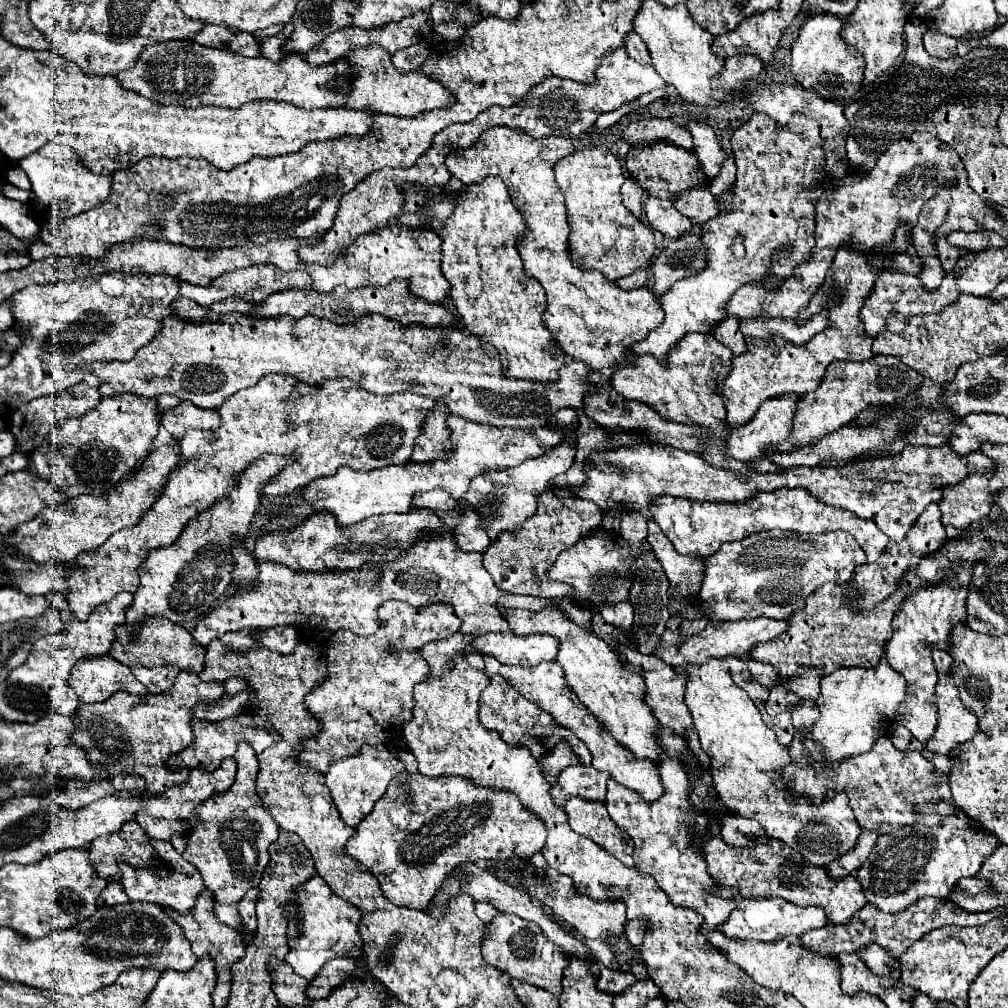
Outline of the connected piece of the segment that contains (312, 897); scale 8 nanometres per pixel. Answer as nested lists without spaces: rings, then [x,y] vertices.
[[[313,876],[309,882],[303,884],[303,888],[297,890],[297,904],[289,906],[289,954],[285,962],[291,964],[295,974],[311,982],[327,960],[359,958],[363,950],[363,942],[359,940],[357,932],[359,918],[361,912],[357,912],[357,908],[353,908],[347,900],[335,896],[335,892],[331,892],[323,878]]]

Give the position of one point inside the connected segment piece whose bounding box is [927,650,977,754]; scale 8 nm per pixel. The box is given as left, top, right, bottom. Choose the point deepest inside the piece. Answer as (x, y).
(955, 723)

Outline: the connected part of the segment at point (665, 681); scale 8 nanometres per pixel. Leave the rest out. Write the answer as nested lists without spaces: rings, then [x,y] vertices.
[[[619,644],[617,646],[617,654],[623,654],[625,662],[633,664],[633,666],[639,666],[643,672],[643,680],[645,680],[645,704],[651,708],[651,712],[655,712],[655,718],[661,722],[661,724],[667,724],[671,726],[679,736],[683,736],[683,730],[685,726],[691,726],[691,714],[689,714],[689,708],[685,706],[683,702],[683,694],[685,694],[685,684],[687,684],[687,678],[683,674],[675,674],[673,666],[665,664],[663,660],[659,660],[659,656],[643,656],[639,654],[637,650],[629,648],[629,646],[623,646]]]

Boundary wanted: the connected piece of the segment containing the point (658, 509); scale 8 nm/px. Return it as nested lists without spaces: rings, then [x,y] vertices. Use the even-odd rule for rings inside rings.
[[[779,488],[773,492],[761,492],[755,498],[741,504],[693,502],[683,498],[677,500],[671,496],[661,496],[651,502],[651,512],[659,528],[673,542],[675,550],[687,556],[697,556],[697,554],[711,556],[725,542],[743,540],[745,536],[751,536],[761,530],[773,530],[773,528],[791,530],[791,532],[809,532],[809,534],[823,534],[843,528],[849,534],[853,534],[853,538],[857,538],[869,562],[875,562],[883,554],[889,542],[887,536],[879,528],[875,528],[875,524],[871,524],[871,520],[857,518],[849,510],[827,506],[819,502],[815,496],[811,496],[805,488]]]

